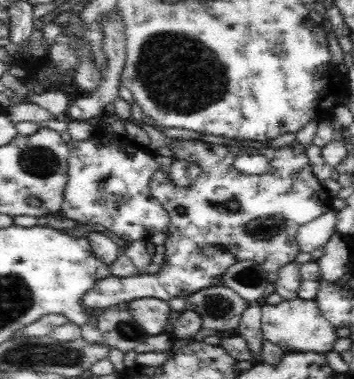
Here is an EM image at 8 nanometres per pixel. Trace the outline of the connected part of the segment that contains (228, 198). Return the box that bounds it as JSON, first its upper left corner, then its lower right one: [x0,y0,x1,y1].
[81,138,332,309]

